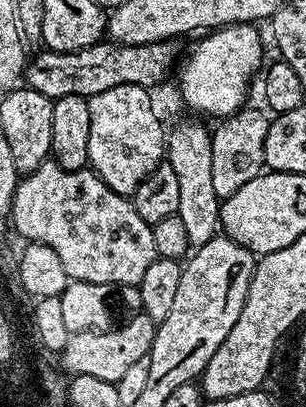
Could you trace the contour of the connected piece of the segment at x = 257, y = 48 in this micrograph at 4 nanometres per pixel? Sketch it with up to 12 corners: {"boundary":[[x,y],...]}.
{"boundary":[[254,24],[212,30],[180,64],[188,107],[242,108],[263,62]]}

